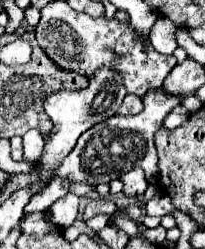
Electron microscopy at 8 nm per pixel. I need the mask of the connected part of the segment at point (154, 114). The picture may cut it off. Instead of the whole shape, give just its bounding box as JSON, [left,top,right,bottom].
[56,89,182,185]

